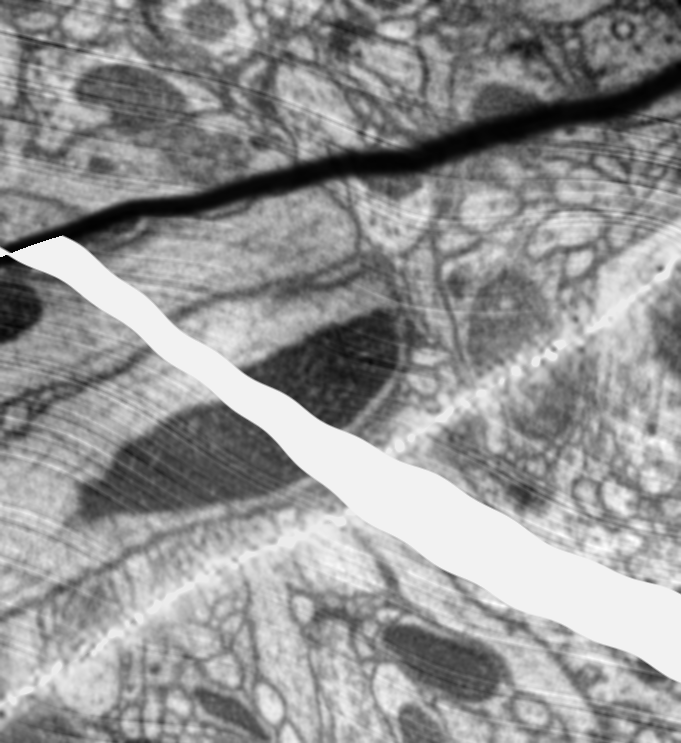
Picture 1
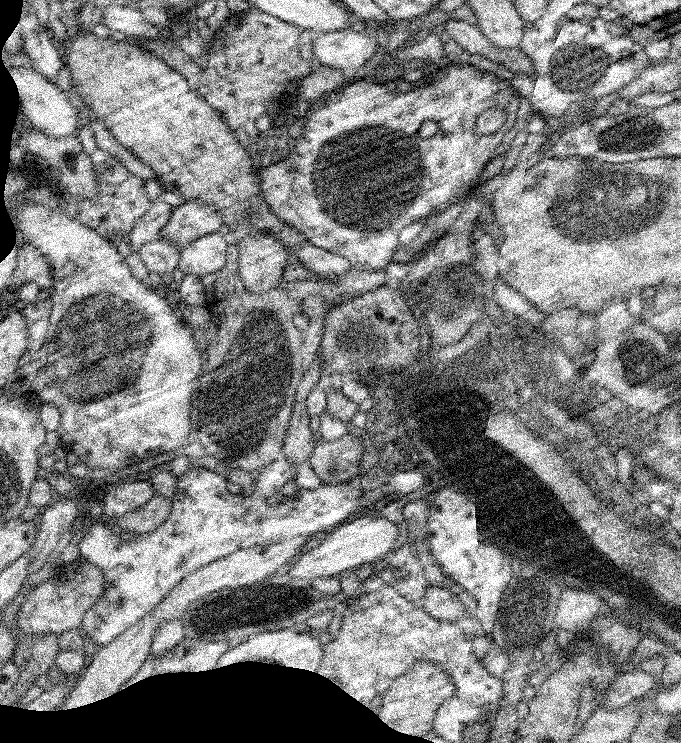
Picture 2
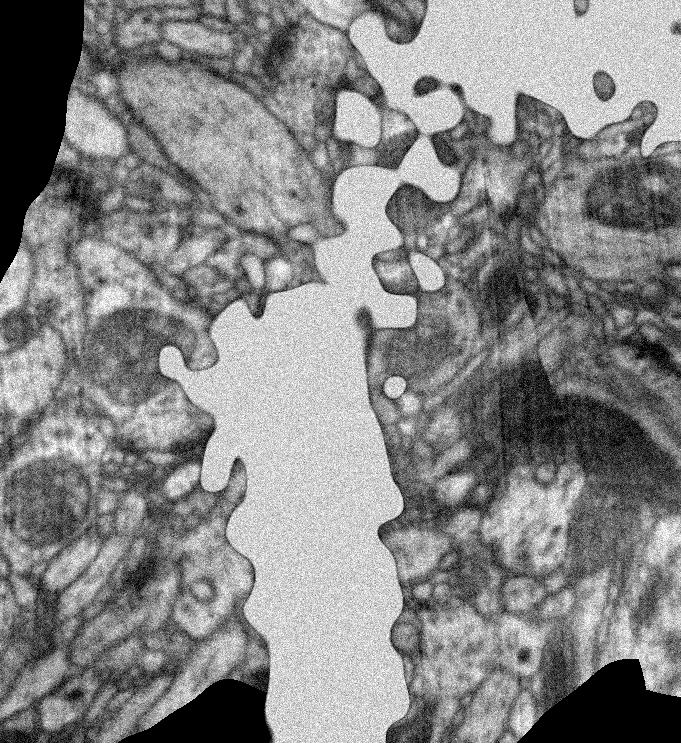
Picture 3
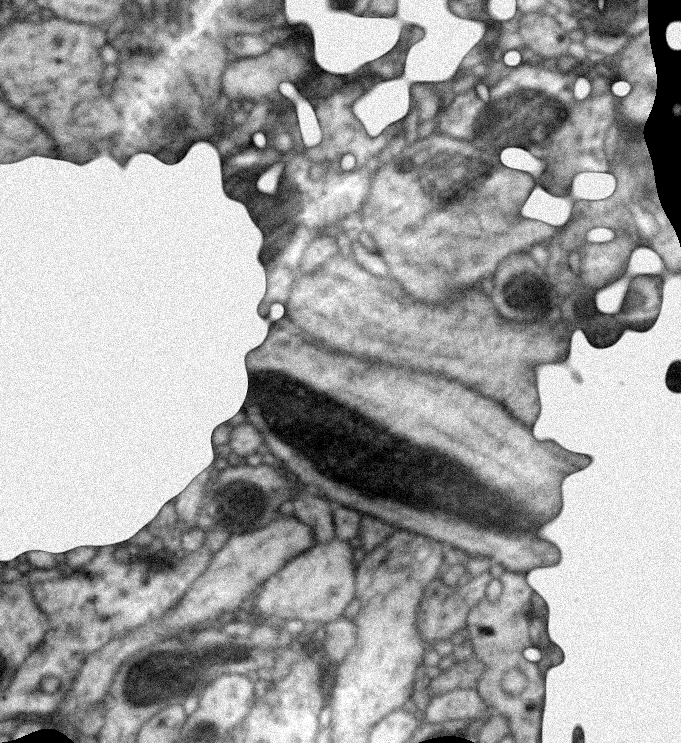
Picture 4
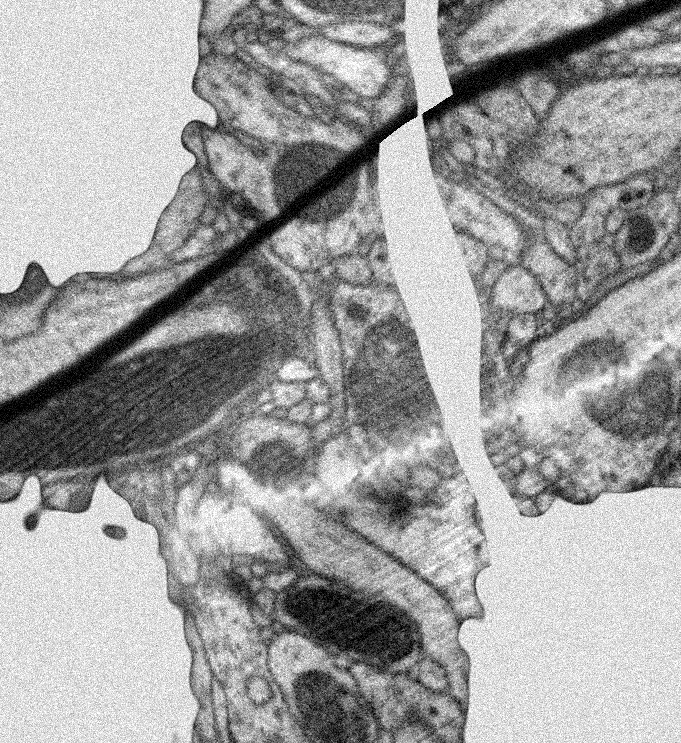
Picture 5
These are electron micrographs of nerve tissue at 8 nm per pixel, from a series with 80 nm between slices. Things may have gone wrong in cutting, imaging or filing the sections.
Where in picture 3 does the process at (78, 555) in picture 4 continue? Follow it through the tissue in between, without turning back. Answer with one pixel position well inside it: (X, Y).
(203, 499)

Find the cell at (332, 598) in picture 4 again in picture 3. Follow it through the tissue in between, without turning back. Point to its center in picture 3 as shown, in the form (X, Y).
(401, 557)

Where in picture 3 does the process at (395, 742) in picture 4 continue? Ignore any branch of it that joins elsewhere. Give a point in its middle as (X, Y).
(523, 720)

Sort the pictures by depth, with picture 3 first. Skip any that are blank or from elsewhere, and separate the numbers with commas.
3, 2, 5, 1, 4

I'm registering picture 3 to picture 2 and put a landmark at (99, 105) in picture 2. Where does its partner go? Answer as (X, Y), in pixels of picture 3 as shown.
(145, 118)

